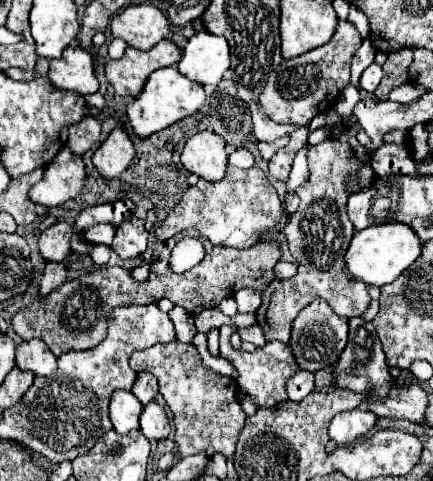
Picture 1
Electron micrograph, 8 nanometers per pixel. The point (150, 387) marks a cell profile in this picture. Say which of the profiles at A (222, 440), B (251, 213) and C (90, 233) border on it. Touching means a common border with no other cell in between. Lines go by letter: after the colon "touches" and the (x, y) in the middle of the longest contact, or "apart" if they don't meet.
A: touches (154, 376)
B: apart
C: apart

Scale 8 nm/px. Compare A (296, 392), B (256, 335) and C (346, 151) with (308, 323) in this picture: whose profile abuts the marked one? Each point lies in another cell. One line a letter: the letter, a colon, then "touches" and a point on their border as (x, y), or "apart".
A: touches (306, 370)
B: apart
C: touches (307, 305)

